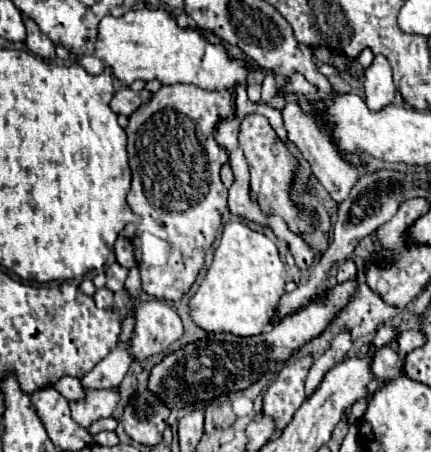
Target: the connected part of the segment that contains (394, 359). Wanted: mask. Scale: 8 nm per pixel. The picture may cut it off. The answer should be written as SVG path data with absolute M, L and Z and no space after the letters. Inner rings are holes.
M382 347L374 351L370 361L370 371L382 381L388 377L396 377L402 371L402 359L390 347Z

